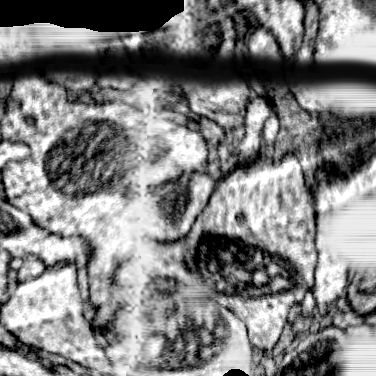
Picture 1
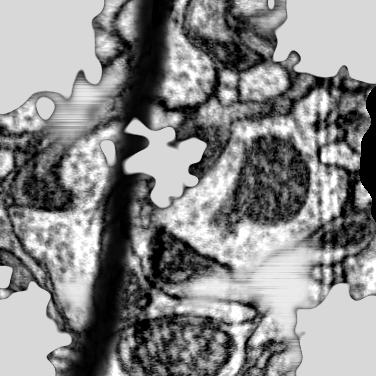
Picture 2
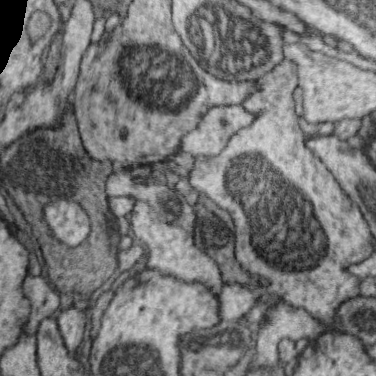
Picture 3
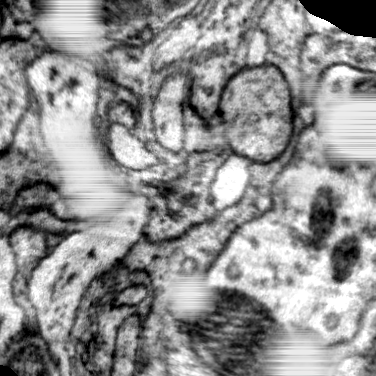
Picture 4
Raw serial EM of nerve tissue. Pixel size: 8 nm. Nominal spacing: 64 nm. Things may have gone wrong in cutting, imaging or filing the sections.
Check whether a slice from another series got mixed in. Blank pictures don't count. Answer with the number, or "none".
4

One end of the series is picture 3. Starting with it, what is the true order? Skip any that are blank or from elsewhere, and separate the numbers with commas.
3, 1, 2

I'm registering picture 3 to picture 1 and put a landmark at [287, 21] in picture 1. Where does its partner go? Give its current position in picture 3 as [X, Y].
[48, 349]

